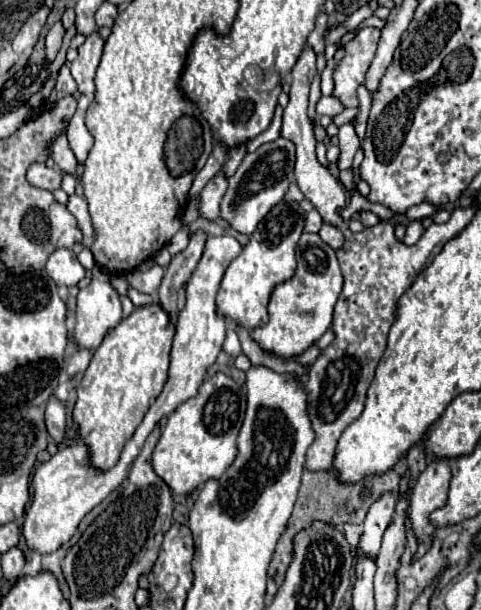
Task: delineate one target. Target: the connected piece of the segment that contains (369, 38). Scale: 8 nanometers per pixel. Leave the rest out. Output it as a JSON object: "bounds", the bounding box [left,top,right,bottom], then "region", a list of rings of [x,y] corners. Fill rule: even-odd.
{"bounds":[333,27,379,107],"region":[[[363,27],[359,33],[345,45],[345,55],[333,71],[335,91],[333,95],[341,99],[345,107],[357,107],[357,87],[363,83],[365,71],[369,69],[371,59],[375,57],[379,43],[379,29]]]}

